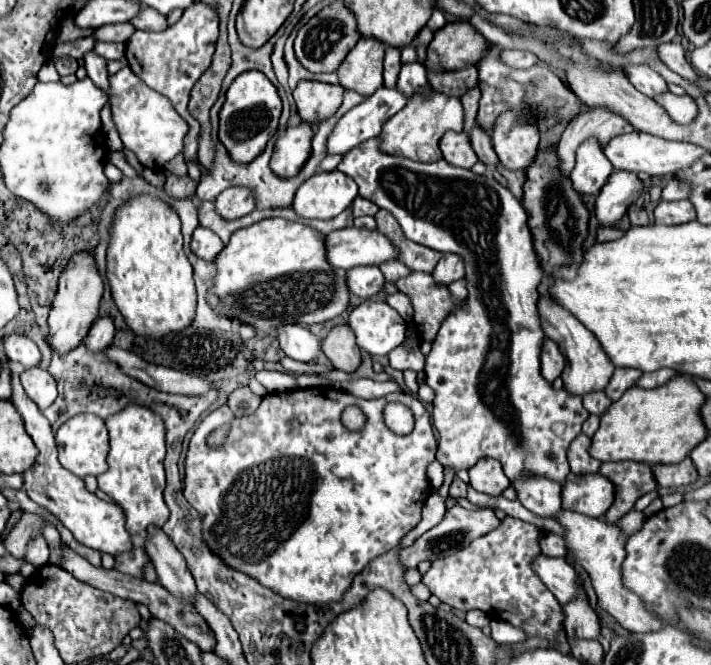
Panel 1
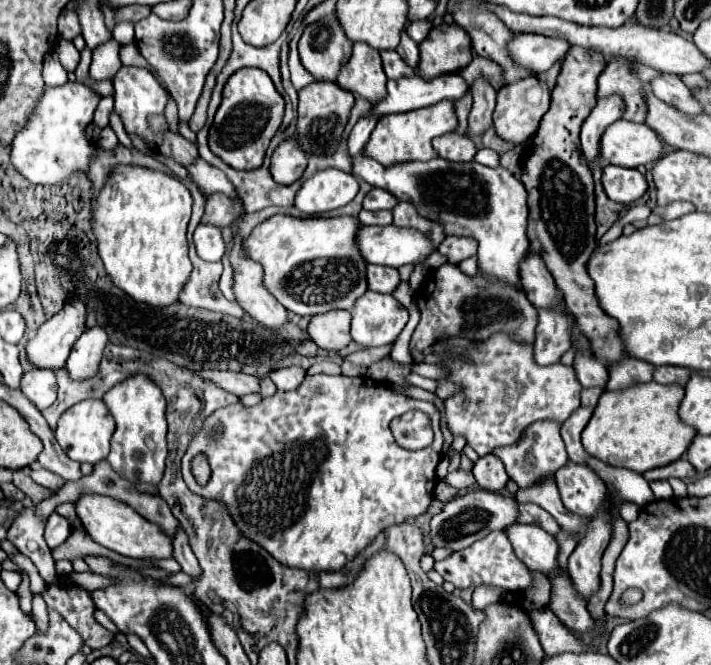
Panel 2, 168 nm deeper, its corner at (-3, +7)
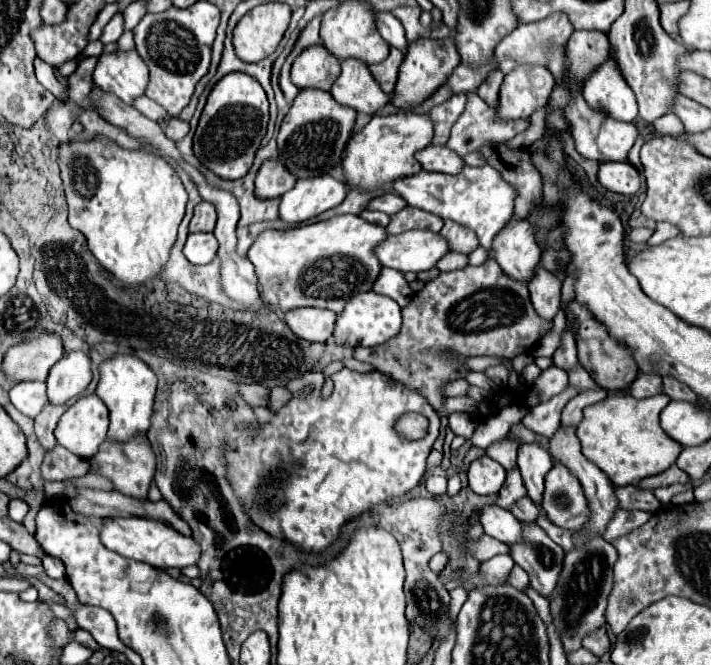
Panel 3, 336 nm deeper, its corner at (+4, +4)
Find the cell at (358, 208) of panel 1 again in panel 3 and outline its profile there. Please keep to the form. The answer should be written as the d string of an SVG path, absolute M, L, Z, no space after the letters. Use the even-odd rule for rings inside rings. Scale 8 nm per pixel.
M385 193L385 195L375 197L375 199L367 205L367 209L369 209L369 211L383 211L383 213L387 213L387 215L393 215L393 213L401 211L405 205L407 205L407 203L405 203L397 193Z

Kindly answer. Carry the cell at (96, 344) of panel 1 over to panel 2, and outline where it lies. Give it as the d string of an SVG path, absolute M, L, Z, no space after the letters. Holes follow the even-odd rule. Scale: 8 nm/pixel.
M100 326L86 330L76 340L76 344L68 356L68 362L64 366L68 376L72 380L88 380L88 378L96 376L106 342L108 342L108 334Z

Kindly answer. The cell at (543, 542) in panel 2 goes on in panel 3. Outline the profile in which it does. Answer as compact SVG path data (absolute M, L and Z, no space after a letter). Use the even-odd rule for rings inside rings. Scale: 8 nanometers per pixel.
M485 505L483 515L481 515L481 525L487 535L491 535L507 545L525 543L523 525L511 515L511 511L505 511L505 509L493 507L493 505Z

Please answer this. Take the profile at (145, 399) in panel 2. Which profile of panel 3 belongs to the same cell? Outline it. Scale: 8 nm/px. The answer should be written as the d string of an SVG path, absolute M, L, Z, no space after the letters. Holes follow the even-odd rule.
M115 355L113 359L101 363L101 381L97 385L95 395L109 409L109 419L111 419L109 433L107 433L109 441L127 443L135 435L147 435L151 427L155 387L157 387L155 373L141 359L133 355Z

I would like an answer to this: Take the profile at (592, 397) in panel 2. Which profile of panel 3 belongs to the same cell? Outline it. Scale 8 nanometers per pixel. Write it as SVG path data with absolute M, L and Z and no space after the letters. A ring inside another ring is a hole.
M577 367L577 371L569 371L569 385L575 387L579 393L599 389L599 385L591 379L591 375L583 367Z

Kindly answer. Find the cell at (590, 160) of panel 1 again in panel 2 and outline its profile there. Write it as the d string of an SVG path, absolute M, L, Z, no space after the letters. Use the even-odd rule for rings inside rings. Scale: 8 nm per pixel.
M604 96L604 100L598 98L598 104L592 108L580 134L582 152L588 162L598 158L600 136L612 122L620 120L620 112L624 112L624 100L620 100L620 96Z

